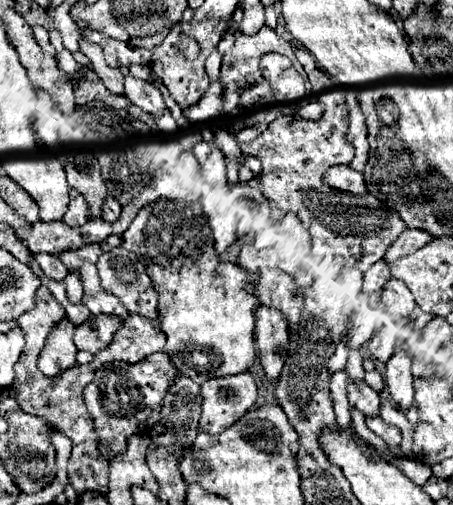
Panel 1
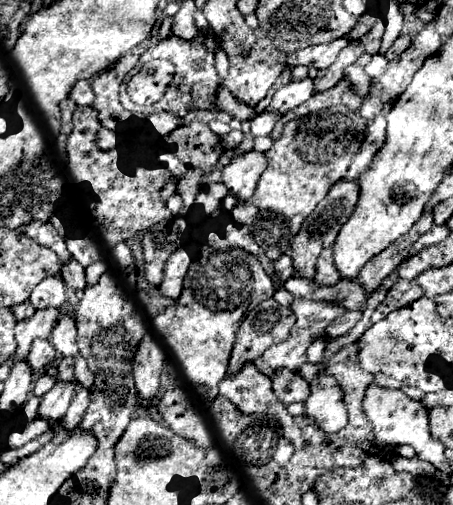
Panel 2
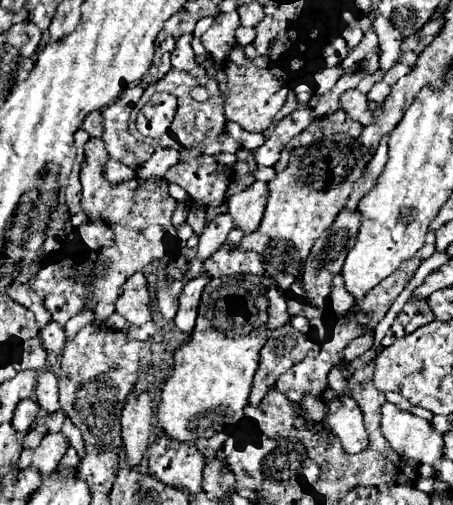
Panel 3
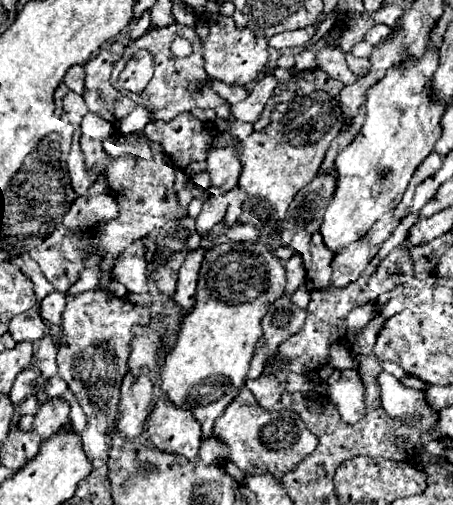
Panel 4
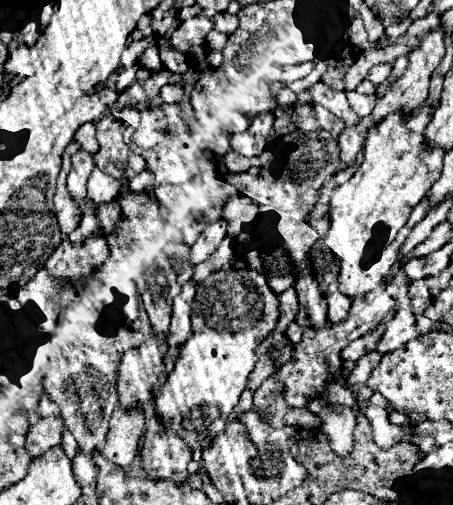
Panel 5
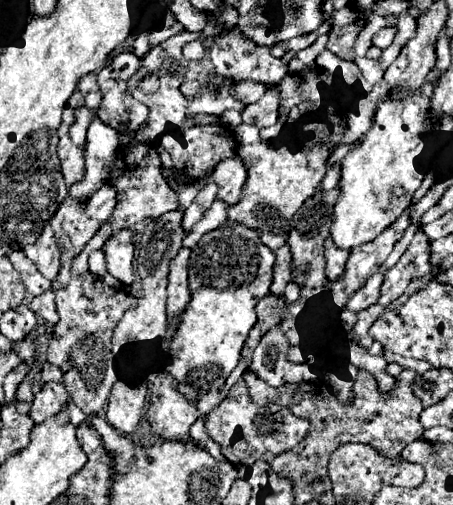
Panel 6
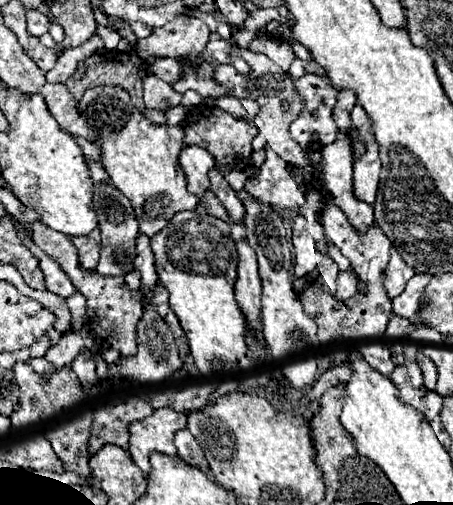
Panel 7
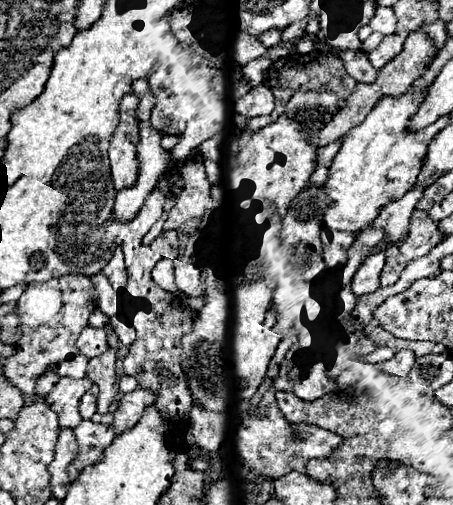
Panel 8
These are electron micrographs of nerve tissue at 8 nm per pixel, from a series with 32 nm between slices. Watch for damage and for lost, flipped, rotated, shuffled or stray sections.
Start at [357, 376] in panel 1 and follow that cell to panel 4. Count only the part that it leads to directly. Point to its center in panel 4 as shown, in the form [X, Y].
[55, 388]

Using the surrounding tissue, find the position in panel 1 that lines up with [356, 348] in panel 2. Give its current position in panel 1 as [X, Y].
[37, 288]

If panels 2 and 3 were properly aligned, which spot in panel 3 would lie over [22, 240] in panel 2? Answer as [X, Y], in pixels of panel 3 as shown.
[0, 300]

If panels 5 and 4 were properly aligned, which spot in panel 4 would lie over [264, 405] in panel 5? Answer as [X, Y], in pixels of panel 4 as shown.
[273, 374]

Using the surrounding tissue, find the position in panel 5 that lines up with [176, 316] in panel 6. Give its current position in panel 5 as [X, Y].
[177, 354]

